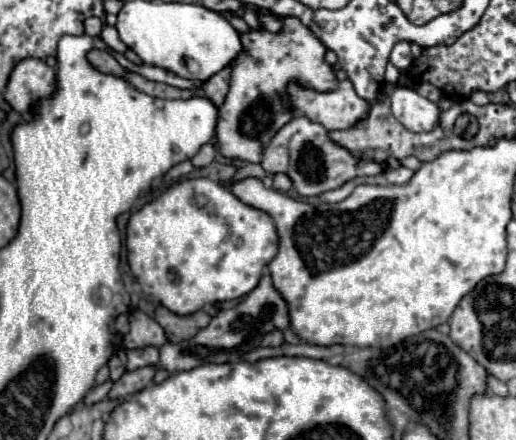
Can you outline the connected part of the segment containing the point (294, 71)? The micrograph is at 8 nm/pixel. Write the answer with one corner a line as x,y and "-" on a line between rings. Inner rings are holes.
284,16
280,20
282,30
278,34
268,32
264,26
250,28
248,32
240,34
242,52
230,62
230,90
220,106
216,128
220,154
230,160
262,160
262,152
268,142
294,116
290,96
286,94
290,82
316,92
332,92
338,88
334,68
324,60
326,46
296,16

